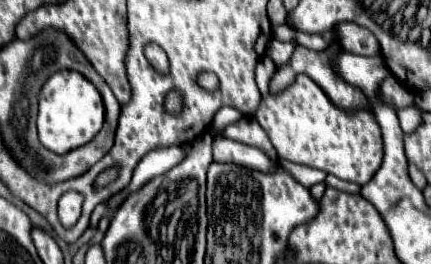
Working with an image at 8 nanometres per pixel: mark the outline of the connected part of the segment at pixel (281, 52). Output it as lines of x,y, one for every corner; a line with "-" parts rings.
275,39
271,40
270,53
276,66
281,66
289,61
294,51
296,43
292,41
280,42

